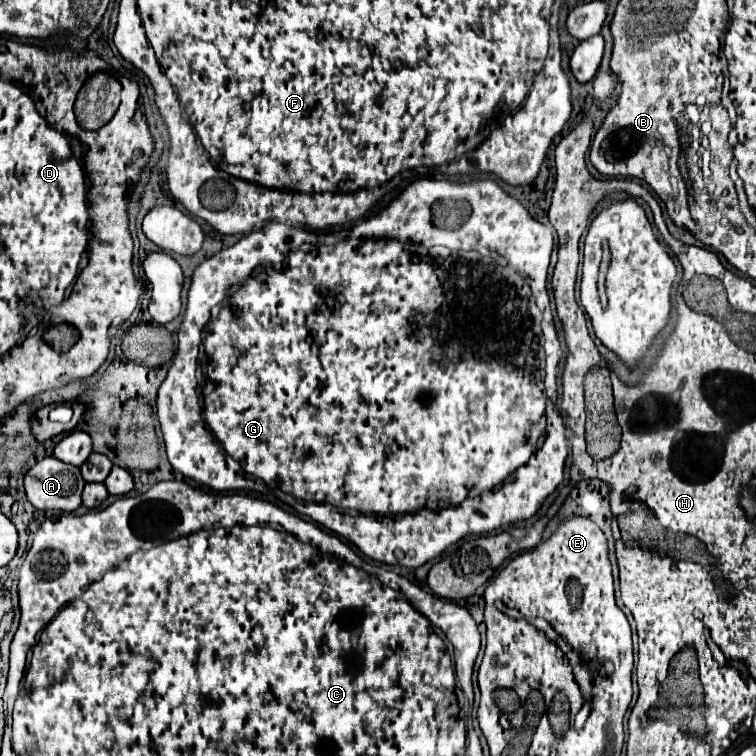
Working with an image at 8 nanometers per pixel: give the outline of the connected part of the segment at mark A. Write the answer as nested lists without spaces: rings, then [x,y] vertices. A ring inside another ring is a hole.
[[[46,456],[38,460],[24,476],[24,490],[30,504],[38,510],[60,510],[60,512],[74,512],[82,504],[82,488],[84,480],[78,466],[70,466],[54,456]]]

